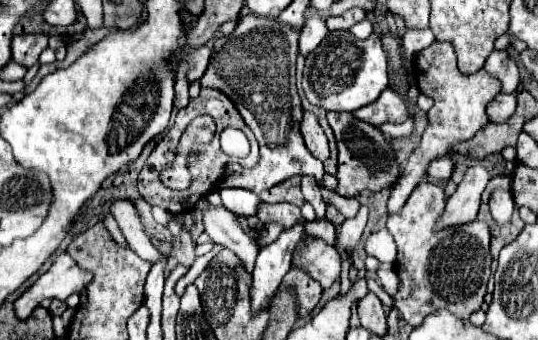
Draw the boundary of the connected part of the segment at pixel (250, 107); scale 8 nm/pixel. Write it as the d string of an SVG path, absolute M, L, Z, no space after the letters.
M242 16L238 20L236 30L230 36L222 36L216 40L212 50L212 60L208 64L206 74L200 78L202 86L222 90L238 108L248 128L254 130L254 136L260 144L260 162L252 170L244 170L242 174L230 174L222 182L222 186L248 188L260 194L274 184L292 178L312 174L320 186L320 194L326 204L336 206L344 216L356 216L360 202L356 198L344 198L320 184L324 176L324 166L318 158L310 154L300 134L302 120L302 104L296 92L296 54L298 54L298 30L290 26L260 18L260 16Z

